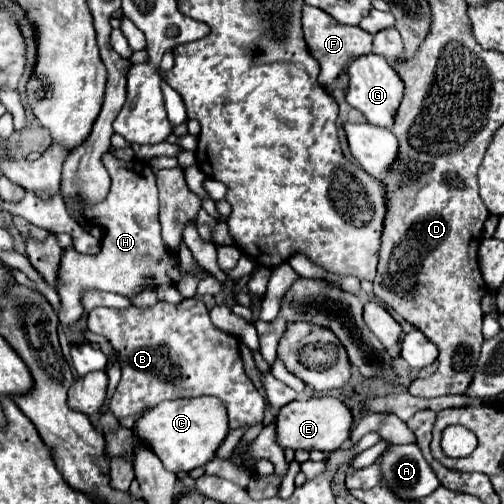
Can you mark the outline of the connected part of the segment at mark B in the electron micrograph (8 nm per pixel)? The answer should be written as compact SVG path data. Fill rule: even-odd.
M187 298L177 306L167 304L167 302L157 302L151 308L129 306L127 310L95 308L87 314L87 328L93 334L105 336L117 352L117 360L121 366L121 380L109 402L109 408L117 418L135 416L143 412L145 408L157 406L159 400L215 396L215 398L221 398L221 402L227 408L229 430L237 430L243 426L255 426L263 422L265 400L243 370L243 360L239 354L239 340L211 324L209 312L201 300Z

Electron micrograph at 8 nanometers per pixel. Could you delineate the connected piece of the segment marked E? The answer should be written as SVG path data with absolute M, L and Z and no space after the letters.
M331 396L311 398L311 400L293 400L279 408L275 416L275 434L277 444L281 448L291 450L321 450L321 452L333 452L343 442L349 440L349 428L351 428L351 412Z

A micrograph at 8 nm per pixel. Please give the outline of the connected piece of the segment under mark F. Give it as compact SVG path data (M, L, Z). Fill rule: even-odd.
M305 6L303 8L303 32L305 32L305 42L307 42L309 50L311 50L311 56L321 64L319 82L323 86L331 84L337 78L337 74L347 68L347 64L349 64L351 58L371 52L371 40L373 40L373 36L369 32L361 30L359 26L339 24L329 14L325 14L323 10L313 8L313 6Z

